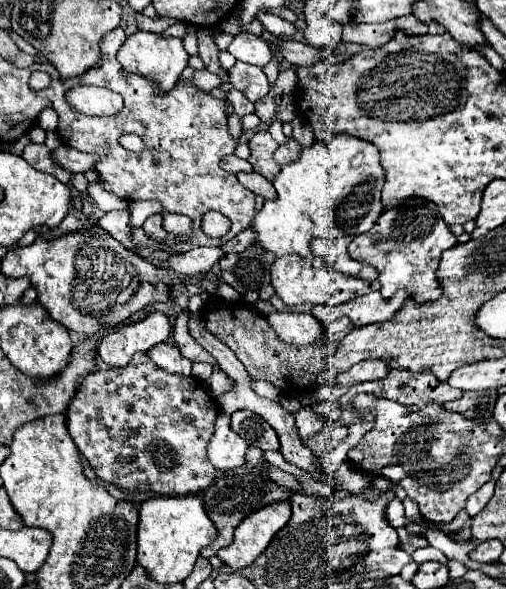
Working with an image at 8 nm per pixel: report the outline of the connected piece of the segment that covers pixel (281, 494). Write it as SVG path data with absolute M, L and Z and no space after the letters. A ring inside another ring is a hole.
M237 468L237 470L229 470L229 472L217 472L213 484L203 490L203 502L205 502L209 518L213 518L215 526L219 528L219 534L217 534L217 538L209 546L205 546L201 550L201 556L211 558L211 556L217 554L219 548L229 546L233 542L235 528L241 524L241 520L247 516L247 512L253 514L255 510L259 510L263 506L289 500L291 494L293 494L293 490L289 490L289 488L285 488L285 486L269 480L265 474L259 474L255 470Z

